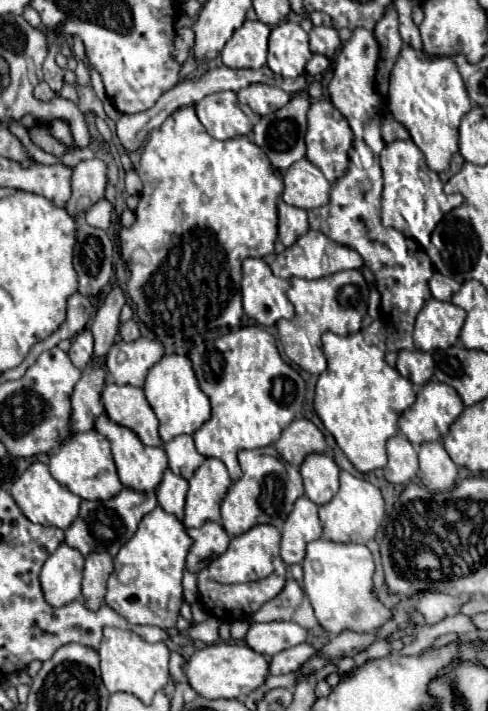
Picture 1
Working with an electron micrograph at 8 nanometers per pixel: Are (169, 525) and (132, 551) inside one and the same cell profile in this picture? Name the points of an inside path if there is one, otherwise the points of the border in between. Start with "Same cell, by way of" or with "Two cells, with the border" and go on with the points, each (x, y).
Same cell, by way of (171, 536)

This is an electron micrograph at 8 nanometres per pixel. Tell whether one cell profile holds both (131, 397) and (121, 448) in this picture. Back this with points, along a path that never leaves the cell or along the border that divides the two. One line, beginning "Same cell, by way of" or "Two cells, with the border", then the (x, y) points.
Two cells, with the border (105, 414), (110, 421), (133, 431), (144, 445), (163, 446)

